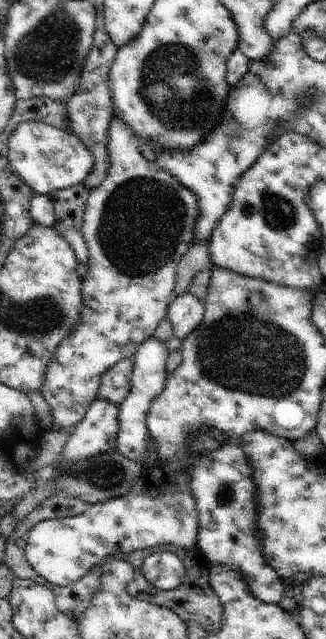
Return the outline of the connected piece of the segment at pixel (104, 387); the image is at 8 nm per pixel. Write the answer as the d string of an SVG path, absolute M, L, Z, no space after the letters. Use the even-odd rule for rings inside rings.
M132 357L119 360L113 364L101 378L96 398L112 402L120 406L130 390L130 376L132 374Z

